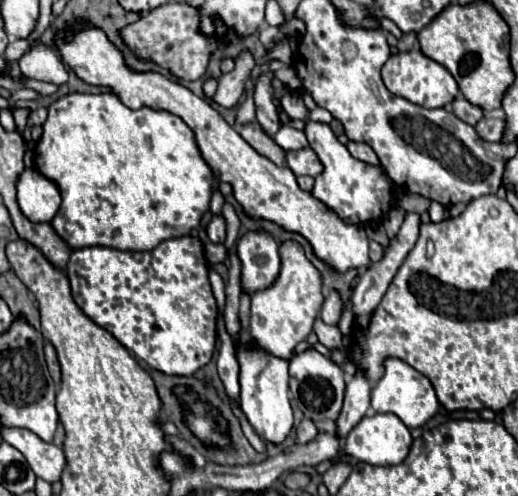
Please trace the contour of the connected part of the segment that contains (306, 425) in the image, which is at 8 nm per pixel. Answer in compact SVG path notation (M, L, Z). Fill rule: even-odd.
M302 419L302 423L296 429L296 443L310 443L316 437L318 429L310 419Z

